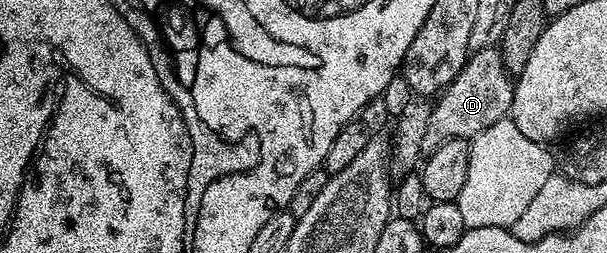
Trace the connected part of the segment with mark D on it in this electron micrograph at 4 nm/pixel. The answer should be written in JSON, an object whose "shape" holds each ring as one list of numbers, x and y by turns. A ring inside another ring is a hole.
{"shape":[[496,47,473,52,459,74,432,101,427,131,423,134,422,153,434,152,440,144,454,138,472,138,487,126,506,119,513,107,514,77,509,75,500,51]]}

